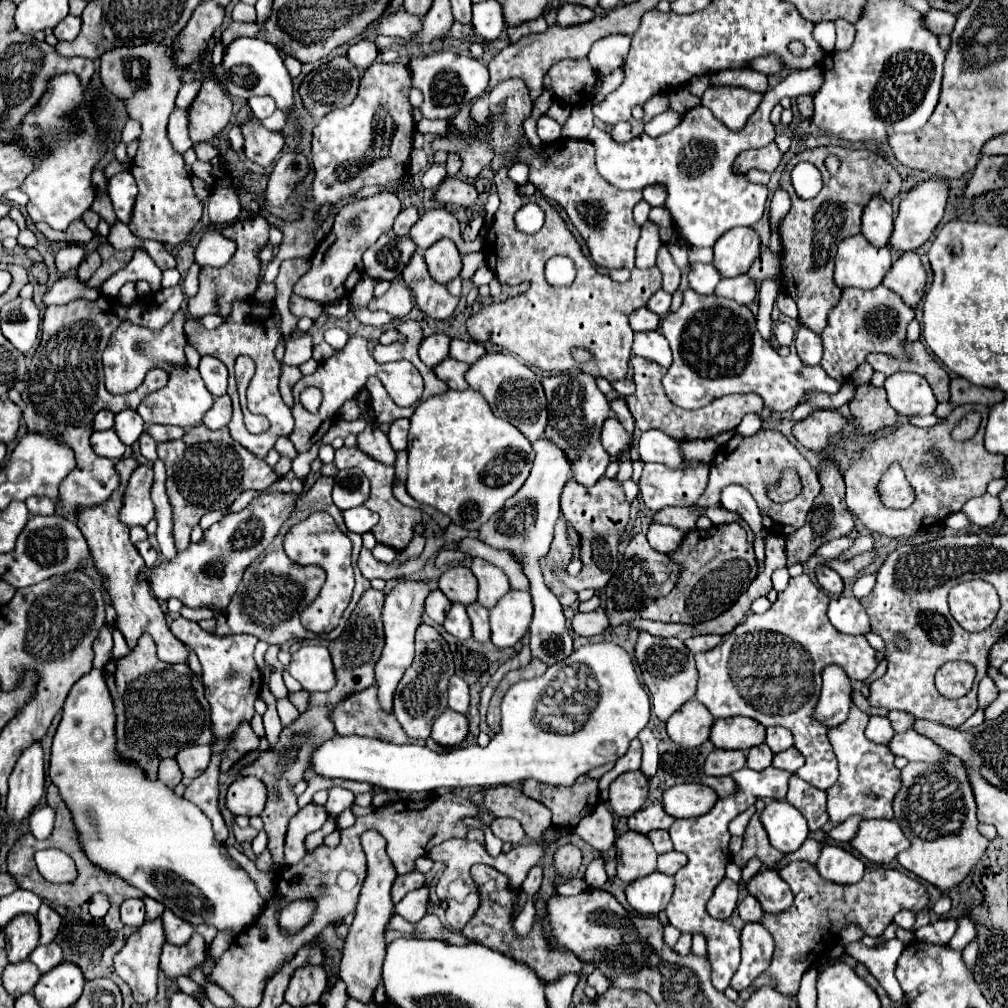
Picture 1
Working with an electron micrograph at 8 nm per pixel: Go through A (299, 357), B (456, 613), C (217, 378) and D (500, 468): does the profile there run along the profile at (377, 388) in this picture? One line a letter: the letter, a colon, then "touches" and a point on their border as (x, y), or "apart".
A: apart
B: apart
C: apart
D: touches (414, 410)

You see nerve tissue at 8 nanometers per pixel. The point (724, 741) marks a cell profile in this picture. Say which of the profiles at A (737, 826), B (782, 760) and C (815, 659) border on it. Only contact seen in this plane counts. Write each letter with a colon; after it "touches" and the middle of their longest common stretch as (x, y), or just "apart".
A: apart
B: apart
C: touches (743, 716)

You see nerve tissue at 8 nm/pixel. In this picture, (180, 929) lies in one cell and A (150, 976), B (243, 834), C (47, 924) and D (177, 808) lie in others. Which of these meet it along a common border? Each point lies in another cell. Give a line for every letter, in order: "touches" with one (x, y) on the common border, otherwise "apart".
A: touches (163, 928)
B: apart
C: apart
D: touches (180, 917)

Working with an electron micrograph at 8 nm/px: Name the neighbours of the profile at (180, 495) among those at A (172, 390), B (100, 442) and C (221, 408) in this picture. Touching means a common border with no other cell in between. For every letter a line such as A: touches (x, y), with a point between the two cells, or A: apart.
A: touches (194, 426)
B: apart
C: touches (213, 429)

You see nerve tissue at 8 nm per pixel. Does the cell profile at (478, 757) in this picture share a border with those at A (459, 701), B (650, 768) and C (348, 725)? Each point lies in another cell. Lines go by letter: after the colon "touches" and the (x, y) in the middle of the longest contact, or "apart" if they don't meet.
A: apart
B: touches (640, 731)
C: touches (375, 738)

